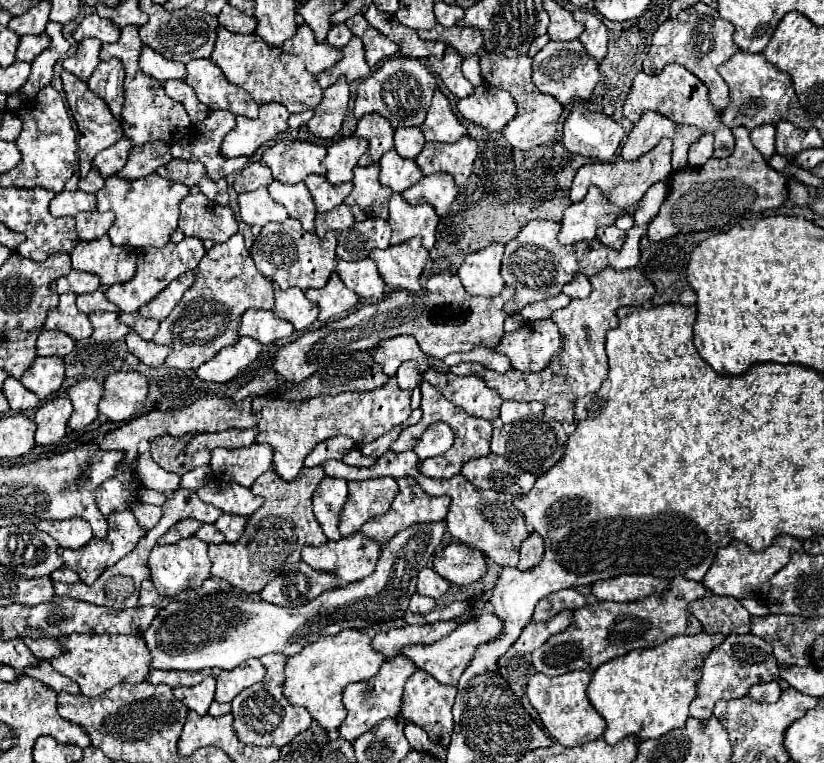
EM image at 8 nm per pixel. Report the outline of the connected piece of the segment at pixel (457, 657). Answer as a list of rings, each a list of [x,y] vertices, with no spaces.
[[[482,612],[482,614],[474,616],[472,620],[460,624],[452,634],[440,638],[438,642],[428,644],[428,646],[422,646],[422,644],[406,646],[406,650],[404,650],[402,654],[404,654],[408,660],[412,660],[420,670],[424,670],[424,672],[428,672],[430,676],[434,676],[438,682],[448,684],[448,686],[456,686],[458,678],[462,676],[464,668],[468,666],[470,658],[474,656],[476,646],[494,640],[496,634],[502,632],[502,626],[504,626],[504,624],[500,622],[500,618],[496,618],[496,614],[492,614],[492,612]]]

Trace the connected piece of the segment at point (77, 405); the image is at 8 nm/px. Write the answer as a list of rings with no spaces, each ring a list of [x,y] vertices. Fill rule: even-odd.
[[[80,380],[68,388],[68,398],[74,412],[68,420],[70,430],[82,430],[98,416],[98,402],[102,398],[102,384],[96,380]]]

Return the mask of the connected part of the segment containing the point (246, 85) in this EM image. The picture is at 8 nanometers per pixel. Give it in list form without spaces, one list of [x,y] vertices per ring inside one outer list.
[[[220,26],[210,60],[220,66],[228,82],[246,90],[256,100],[256,104],[278,102],[284,104],[290,112],[304,112],[316,108],[322,100],[322,90],[316,82],[316,76],[306,70],[304,58],[286,54],[282,48],[270,48],[256,34],[232,34]]]

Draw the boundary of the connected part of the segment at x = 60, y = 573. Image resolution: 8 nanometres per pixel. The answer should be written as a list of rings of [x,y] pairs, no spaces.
[[[66,566],[54,570],[54,574],[50,574],[50,578],[52,578],[54,582],[66,582],[66,584],[76,584],[76,582],[80,582],[80,578],[76,578],[76,572],[68,570]]]

